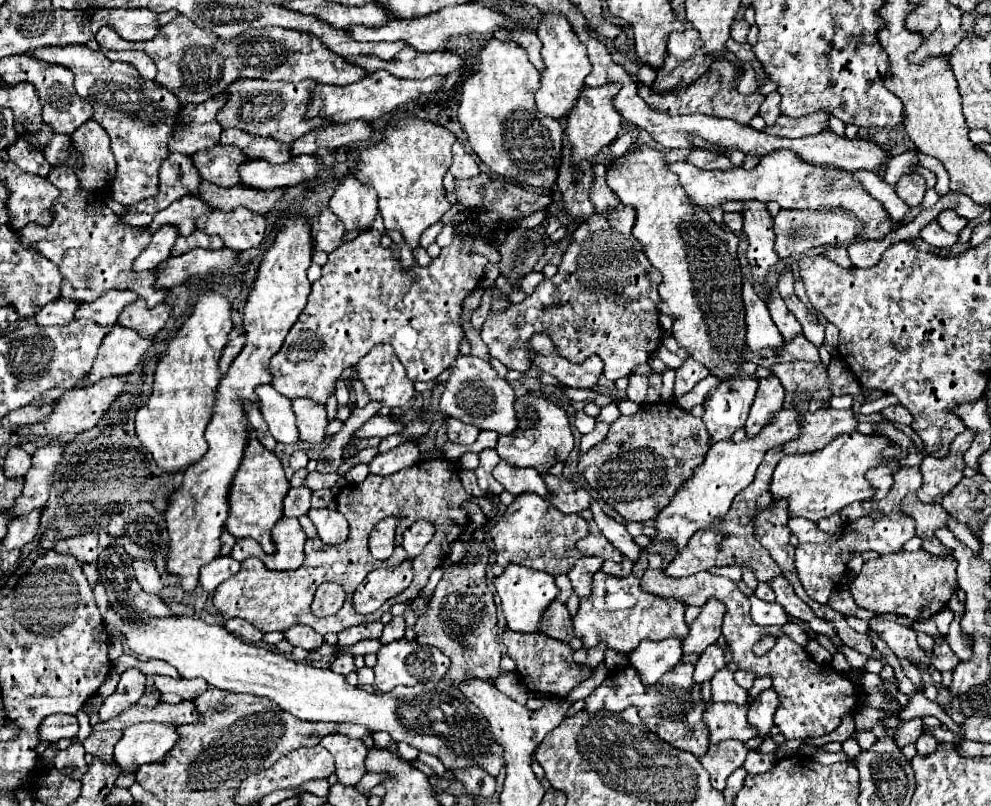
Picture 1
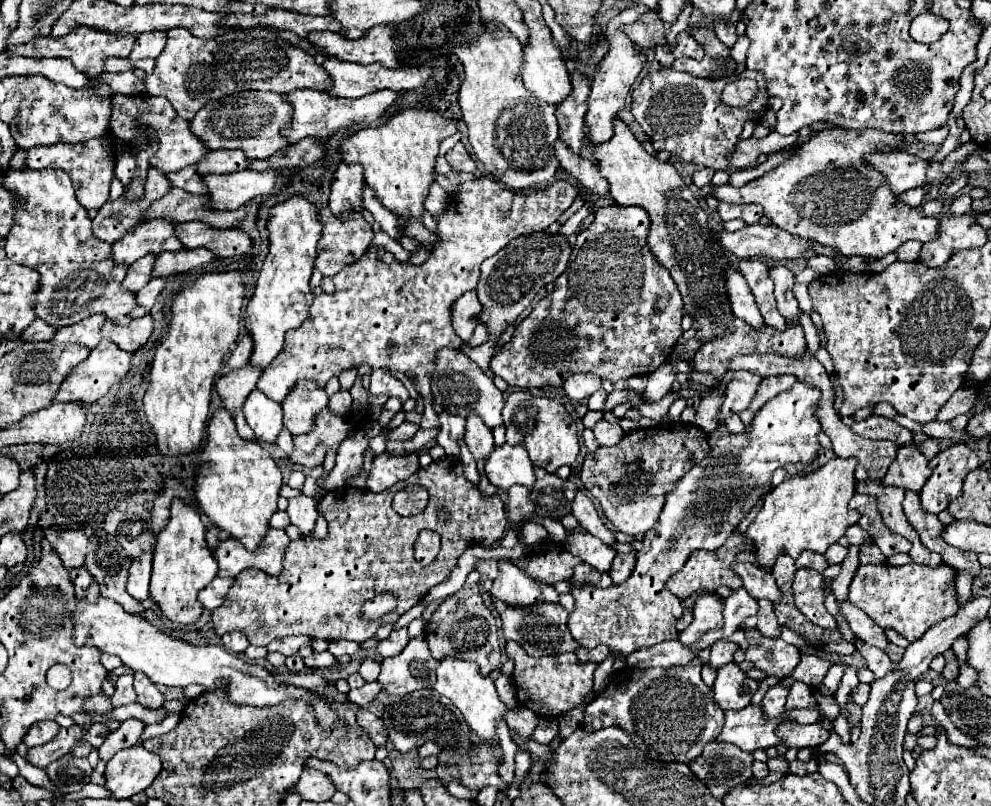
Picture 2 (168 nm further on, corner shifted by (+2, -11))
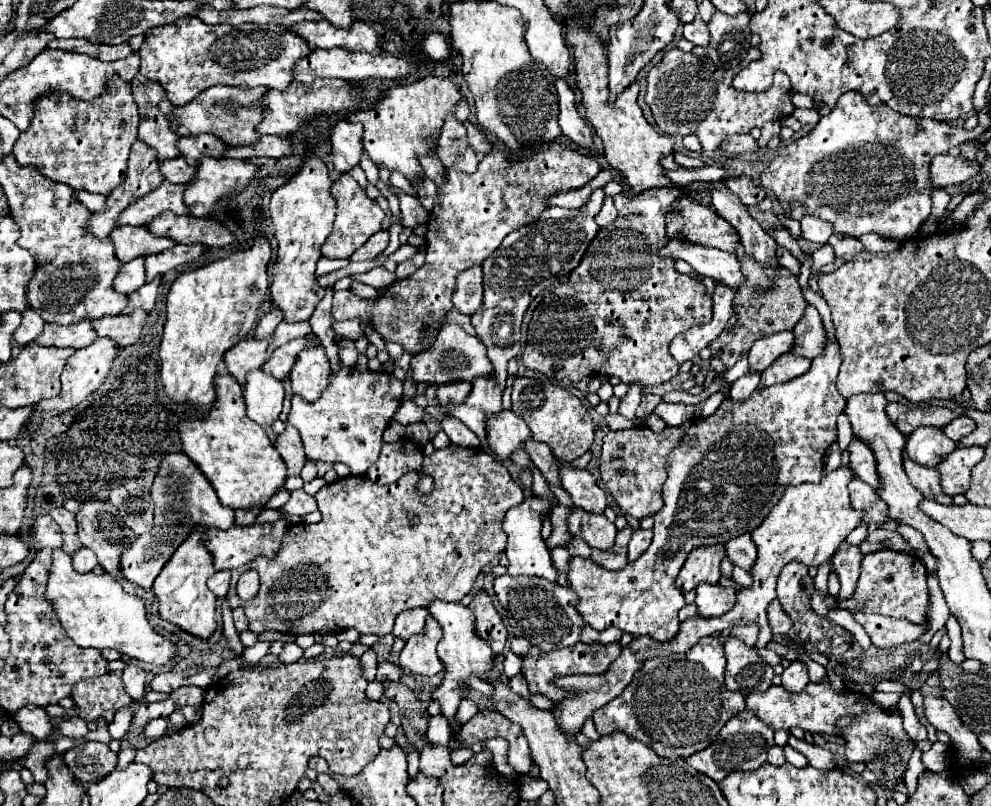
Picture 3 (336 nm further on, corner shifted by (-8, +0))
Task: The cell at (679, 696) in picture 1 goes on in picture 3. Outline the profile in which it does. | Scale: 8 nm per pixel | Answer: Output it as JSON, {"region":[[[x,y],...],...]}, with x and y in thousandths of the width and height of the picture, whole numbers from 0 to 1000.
{"region":[[[718,788],[706,793],[700,803],[696,803],[688,813],[680,810],[672,815],[658,815],[648,825],[648,830],[640,835],[638,847],[630,855],[628,862],[620,865],[616,872],[601,880],[601,885],[597,887],[601,907],[605,912],[612,912],[618,909],[620,904],[626,904],[632,912],[638,912],[650,924],[654,924],[656,929],[660,929],[666,939],[674,939],[674,942],[696,939],[712,929],[723,917],[729,900],[751,880],[751,862],[735,857],[731,847],[731,828],[733,828],[733,818],[731,818],[729,798]]]}

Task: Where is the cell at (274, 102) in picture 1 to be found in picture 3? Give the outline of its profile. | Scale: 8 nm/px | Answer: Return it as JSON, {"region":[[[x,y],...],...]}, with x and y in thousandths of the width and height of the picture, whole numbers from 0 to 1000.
{"region":[[[218,105],[210,113],[202,115],[194,128],[178,135],[178,148],[182,148],[182,167],[202,167],[202,165],[214,165],[222,170],[228,180],[256,180],[262,175],[262,165],[258,155],[266,148],[266,130],[264,123],[270,115],[270,108],[256,108],[256,110],[244,110],[244,108],[232,108],[232,105]]]}

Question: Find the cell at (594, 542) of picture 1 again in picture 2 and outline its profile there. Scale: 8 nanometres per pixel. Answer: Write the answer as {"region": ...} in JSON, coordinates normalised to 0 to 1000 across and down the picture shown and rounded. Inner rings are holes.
{"region":[[[587,658],[575,660],[569,677],[575,687],[587,692],[591,700],[599,702],[605,710],[614,710],[620,690],[622,690],[622,685],[614,675],[609,675],[607,670],[599,667],[593,660],[587,660]],[[581,663],[587,663],[587,665],[581,665]]]}

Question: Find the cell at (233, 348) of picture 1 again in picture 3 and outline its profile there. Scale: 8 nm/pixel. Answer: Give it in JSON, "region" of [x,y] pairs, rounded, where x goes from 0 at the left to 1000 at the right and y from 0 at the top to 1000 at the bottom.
{"region":[[[272,386],[272,388],[268,388],[262,398],[260,398],[260,403],[258,403],[258,408],[256,408],[256,421],[270,421],[274,413],[276,413],[276,408],[279,408],[279,403],[285,398],[285,391],[283,391],[283,386]]]}

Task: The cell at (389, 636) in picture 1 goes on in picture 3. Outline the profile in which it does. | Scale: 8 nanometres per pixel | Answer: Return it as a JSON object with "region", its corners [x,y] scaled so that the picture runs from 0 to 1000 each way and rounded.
{"region":[[[424,753],[424,756],[410,756],[400,766],[396,788],[402,793],[412,795],[414,790],[422,788],[428,780],[428,770],[432,766],[432,756]]]}

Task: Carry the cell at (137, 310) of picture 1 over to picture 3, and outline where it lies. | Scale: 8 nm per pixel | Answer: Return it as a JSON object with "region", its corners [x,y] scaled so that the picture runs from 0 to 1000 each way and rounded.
{"region":[[[137,383],[131,391],[107,391],[95,398],[95,406],[101,418],[111,418],[121,431],[127,431],[139,423],[147,396],[149,396],[149,386]]]}

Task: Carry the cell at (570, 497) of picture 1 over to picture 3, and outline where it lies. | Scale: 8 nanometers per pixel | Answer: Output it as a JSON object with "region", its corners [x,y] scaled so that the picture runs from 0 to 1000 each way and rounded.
{"region":[[[535,545],[529,552],[529,557],[535,565],[535,569],[539,572],[539,577],[545,582],[545,587],[551,592],[551,597],[559,604],[565,604],[565,577],[561,574],[561,567],[557,565],[555,555],[551,550],[543,550]]]}

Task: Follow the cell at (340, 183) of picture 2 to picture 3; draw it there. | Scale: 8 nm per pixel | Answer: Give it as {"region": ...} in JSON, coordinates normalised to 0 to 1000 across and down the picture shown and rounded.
{"region":[[[341,150],[335,158],[335,192],[337,192],[337,212],[341,217],[353,215],[355,207],[363,202],[367,190],[367,160],[363,153]]]}

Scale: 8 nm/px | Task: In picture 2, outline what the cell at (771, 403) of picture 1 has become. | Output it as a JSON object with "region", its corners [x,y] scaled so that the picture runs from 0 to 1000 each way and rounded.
{"region":[[[787,464],[787,467],[781,467],[781,469],[769,471],[767,479],[765,479],[765,486],[763,486],[763,491],[761,491],[761,496],[759,496],[757,504],[747,514],[749,524],[751,524],[753,529],[757,529],[761,514],[763,514],[777,494],[781,494],[781,491],[785,491],[787,486],[799,481],[799,479],[803,476],[803,471],[805,471],[805,469],[801,469],[799,464]]]}

